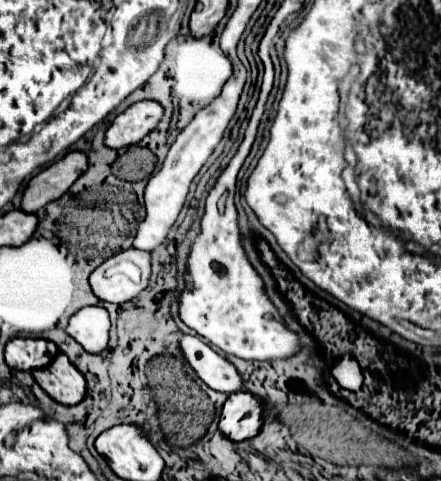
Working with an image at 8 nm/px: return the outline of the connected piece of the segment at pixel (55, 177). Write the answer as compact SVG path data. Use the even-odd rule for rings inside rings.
M73 150L65 154L61 160L57 160L55 164L41 170L37 176L29 180L23 192L21 210L35 214L37 210L45 208L49 202L61 198L87 168L89 160L83 152Z

